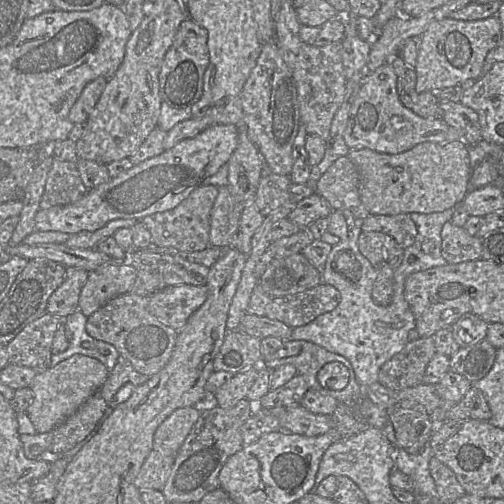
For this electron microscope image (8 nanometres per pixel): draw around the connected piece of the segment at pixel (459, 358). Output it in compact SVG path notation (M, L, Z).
M487 340L482 341L467 347L460 347L460 349L450 357L450 370L461 374L467 378L471 383L482 379L492 368L497 349Z

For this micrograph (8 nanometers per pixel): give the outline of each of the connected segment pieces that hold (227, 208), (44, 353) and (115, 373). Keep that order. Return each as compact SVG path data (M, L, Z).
M227 185L220 186L210 213L210 245L234 248L249 255L252 236L263 219L255 201L247 201L243 210L238 204L233 208L233 198Z
M46 312L26 325L7 345L9 362L37 372L51 367L52 343L64 318Z
M119 355L116 365L109 372L99 392L107 405L114 409L125 402L135 388L144 384L148 378L137 372L128 359Z

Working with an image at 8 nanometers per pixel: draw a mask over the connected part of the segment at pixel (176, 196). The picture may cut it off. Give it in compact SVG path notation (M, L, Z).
M214 124L197 136L177 143L158 156L147 159L93 189L79 201L65 206L40 208L35 216L35 230L76 234L95 231L115 219L141 220L179 205L203 181L227 164L237 147L238 129L234 125Z

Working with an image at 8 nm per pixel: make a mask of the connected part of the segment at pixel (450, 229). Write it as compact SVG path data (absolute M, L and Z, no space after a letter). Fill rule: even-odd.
M446 222L441 230L441 240L441 253L449 264L481 259L481 238L468 234L464 227Z

